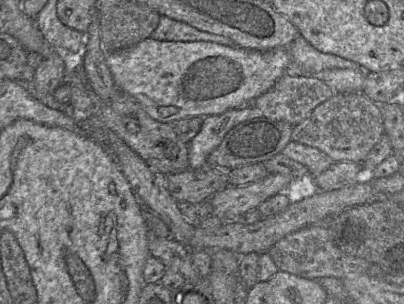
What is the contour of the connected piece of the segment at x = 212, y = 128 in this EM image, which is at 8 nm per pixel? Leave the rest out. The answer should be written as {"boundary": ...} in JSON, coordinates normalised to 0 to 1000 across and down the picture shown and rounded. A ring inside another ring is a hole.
{"boundary":[[[619,339],[545,378],[505,385],[495,431],[463,474],[468,553],[493,556],[512,543],[520,503],[545,477],[577,418],[649,382],[649,368],[629,339]]]}

